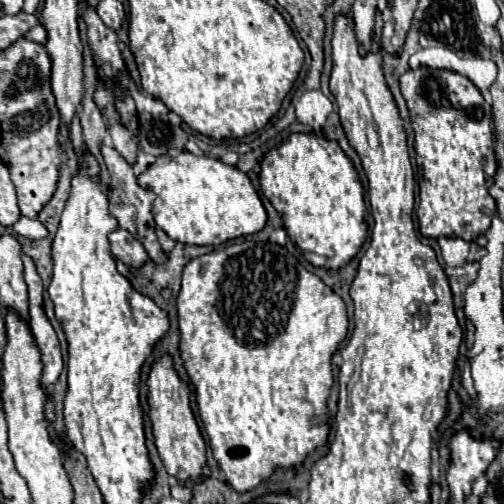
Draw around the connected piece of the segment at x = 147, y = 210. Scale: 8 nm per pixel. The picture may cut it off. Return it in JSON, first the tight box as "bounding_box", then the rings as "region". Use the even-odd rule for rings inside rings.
{"bounding_box":[102,146,168,264],"region":[[[102,146],[102,156],[104,156],[104,162],[106,162],[108,172],[110,172],[110,178],[112,178],[112,182],[110,182],[112,194],[110,194],[110,208],[108,208],[110,216],[116,218],[116,222],[118,222],[120,228],[128,230],[136,240],[142,242],[142,246],[146,248],[146,252],[148,252],[148,256],[150,256],[152,262],[164,264],[168,256],[166,256],[166,252],[160,248],[160,242],[158,242],[156,232],[154,232],[156,228],[154,228],[154,216],[152,216],[152,202],[154,202],[152,194],[150,194],[148,190],[144,190],[144,188],[136,182],[136,176],[134,176],[134,172],[132,172],[132,166],[130,166],[114,148]]]}

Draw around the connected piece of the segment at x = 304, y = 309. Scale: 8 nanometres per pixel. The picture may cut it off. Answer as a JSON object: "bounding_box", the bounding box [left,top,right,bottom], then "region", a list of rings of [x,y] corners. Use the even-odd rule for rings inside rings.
{"bounding_box":[176,240,348,492],"region":[[[244,240],[238,244],[230,244],[222,250],[214,250],[210,254],[204,254],[200,258],[194,258],[186,268],[182,276],[182,288],[176,298],[178,308],[178,326],[180,326],[180,358],[184,362],[186,374],[196,390],[196,404],[200,420],[206,428],[206,434],[210,436],[210,448],[214,454],[214,460],[218,462],[220,472],[224,474],[226,482],[236,492],[250,492],[256,486],[270,480],[276,468],[294,470],[304,462],[304,458],[316,450],[322,448],[330,434],[330,418],[328,418],[328,396],[330,388],[334,384],[332,376],[332,354],[340,346],[340,342],[348,334],[348,316],[346,306],[340,296],[334,294],[332,288],[328,288],[318,276],[308,272],[292,254],[288,254],[278,244],[262,244],[254,240]]]}

